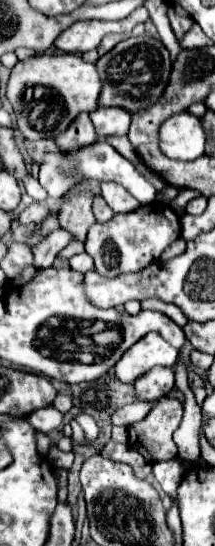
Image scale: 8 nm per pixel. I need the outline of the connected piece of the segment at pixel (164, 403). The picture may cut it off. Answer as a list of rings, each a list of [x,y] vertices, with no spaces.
[[[161,397],[145,419],[129,425],[129,445],[139,451],[147,463],[169,461],[177,457],[173,433],[183,417],[183,403],[173,397]]]

